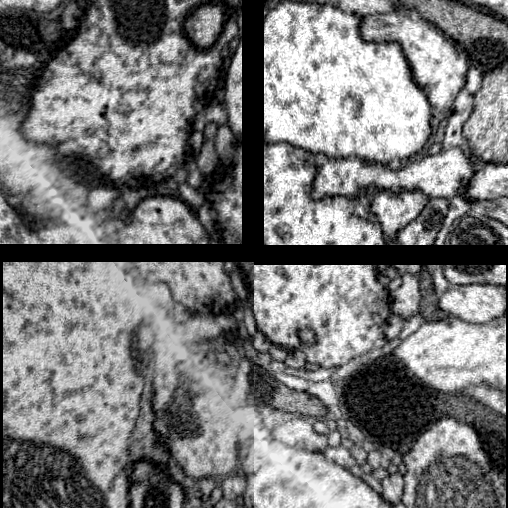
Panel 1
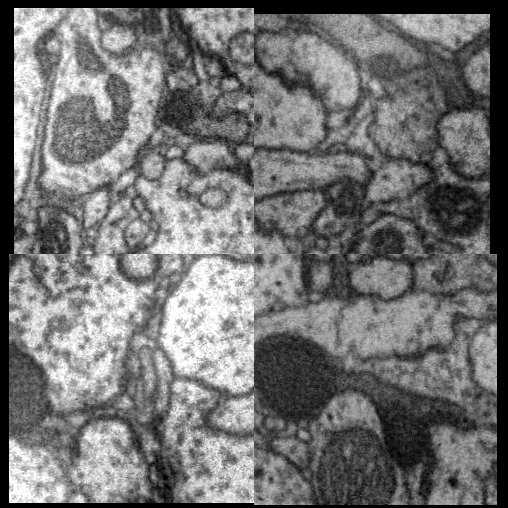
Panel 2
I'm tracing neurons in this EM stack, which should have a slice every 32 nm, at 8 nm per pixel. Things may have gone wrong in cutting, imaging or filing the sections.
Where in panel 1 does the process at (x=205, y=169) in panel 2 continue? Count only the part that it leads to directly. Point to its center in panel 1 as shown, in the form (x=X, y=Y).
(x=300, y=433)

